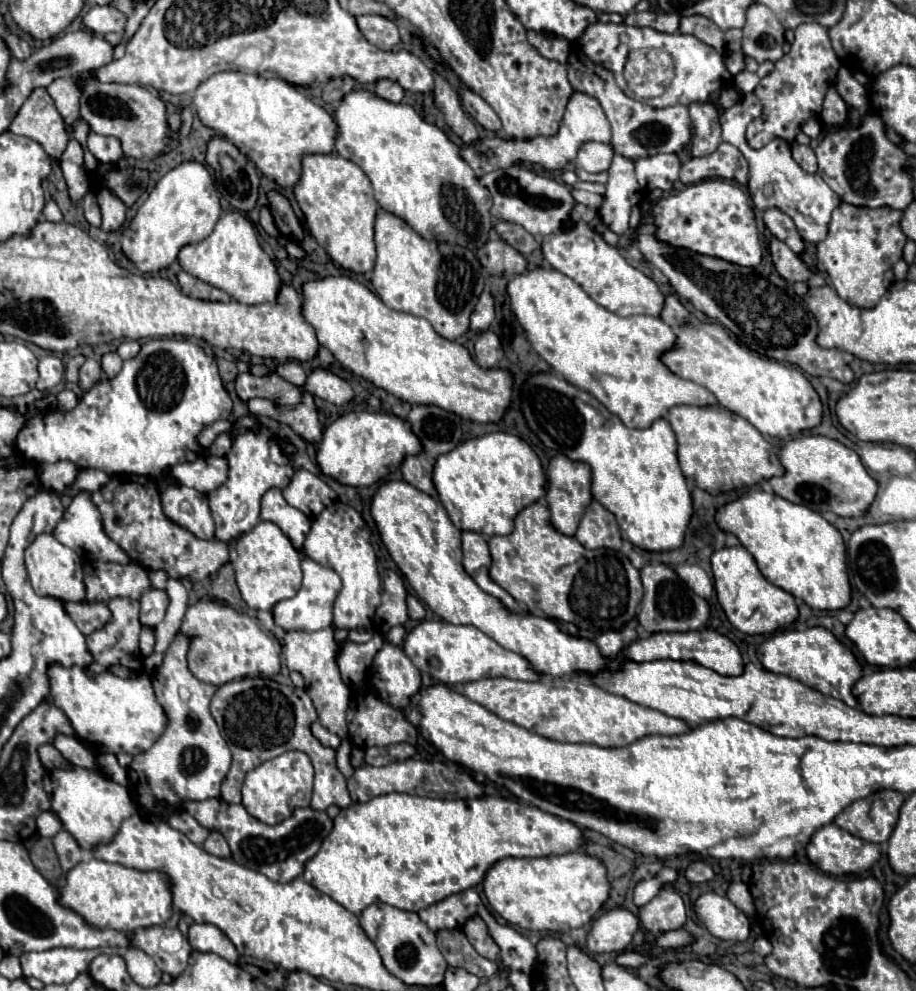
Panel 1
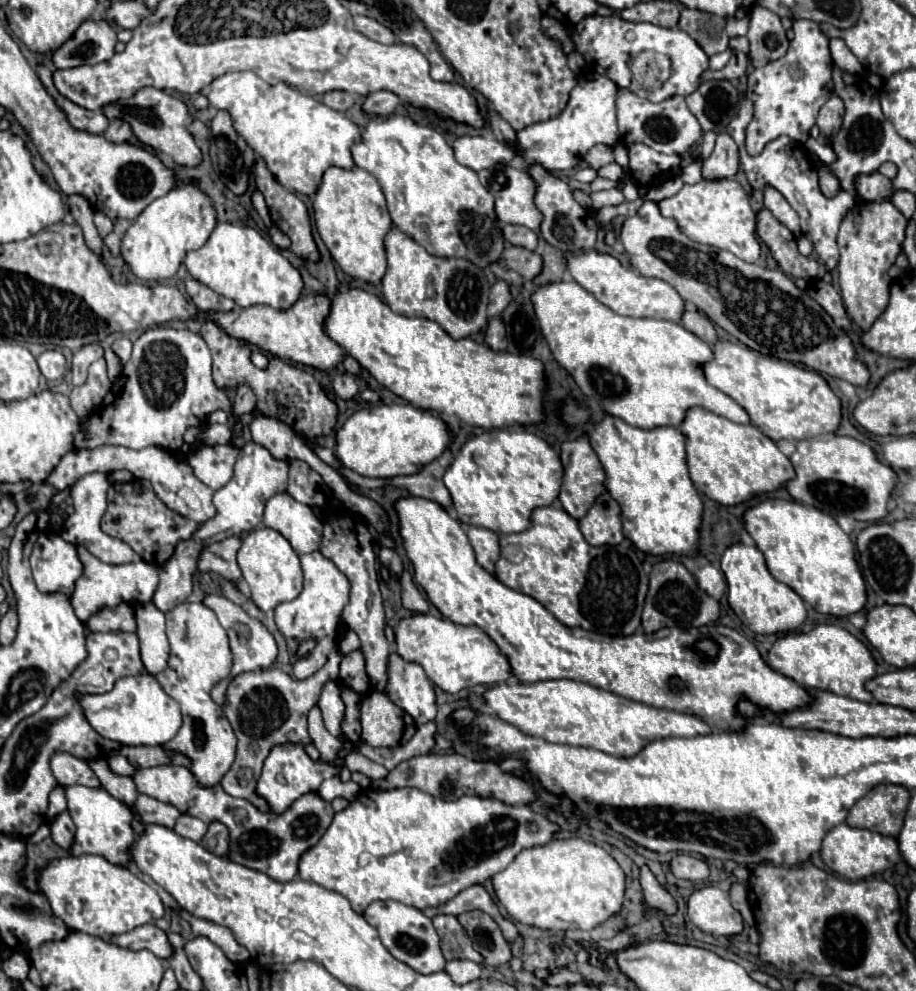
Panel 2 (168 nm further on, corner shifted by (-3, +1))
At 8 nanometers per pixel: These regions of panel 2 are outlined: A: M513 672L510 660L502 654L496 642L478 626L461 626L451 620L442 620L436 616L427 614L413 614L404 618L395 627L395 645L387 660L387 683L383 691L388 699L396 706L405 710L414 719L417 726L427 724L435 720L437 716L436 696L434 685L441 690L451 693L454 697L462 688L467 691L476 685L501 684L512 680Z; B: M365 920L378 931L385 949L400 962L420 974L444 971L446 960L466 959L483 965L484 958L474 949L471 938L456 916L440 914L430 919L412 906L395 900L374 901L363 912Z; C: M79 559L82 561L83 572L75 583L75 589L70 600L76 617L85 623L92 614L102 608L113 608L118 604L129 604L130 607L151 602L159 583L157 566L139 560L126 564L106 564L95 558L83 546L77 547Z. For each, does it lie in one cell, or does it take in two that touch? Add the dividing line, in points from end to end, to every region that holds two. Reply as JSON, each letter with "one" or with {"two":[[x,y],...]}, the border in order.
{"A":{"two":[[393,648],[408,661],[415,661],[423,669],[433,685]]},"B":{"two":[[433,919],[432,924],[439,937],[440,949],[446,959]]},"C":"one"}

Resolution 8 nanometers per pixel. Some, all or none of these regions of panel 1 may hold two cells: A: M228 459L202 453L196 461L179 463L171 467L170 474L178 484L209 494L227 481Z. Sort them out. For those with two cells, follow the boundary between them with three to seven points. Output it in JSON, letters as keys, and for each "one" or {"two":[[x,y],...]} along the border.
{"A":"one"}

